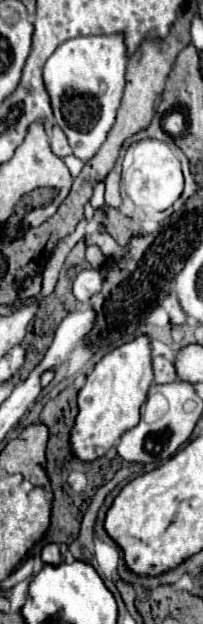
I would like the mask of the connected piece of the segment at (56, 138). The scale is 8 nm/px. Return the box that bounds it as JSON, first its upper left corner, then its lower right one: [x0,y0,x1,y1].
[49,125,71,157]

